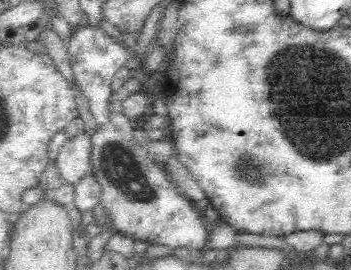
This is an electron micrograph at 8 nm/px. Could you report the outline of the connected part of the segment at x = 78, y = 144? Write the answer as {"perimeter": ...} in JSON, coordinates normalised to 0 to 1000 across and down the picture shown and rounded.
{"perimeter":[[[242,493],[188,519],[157,593],[185,681],[214,685],[256,626],[262,526]]]}

